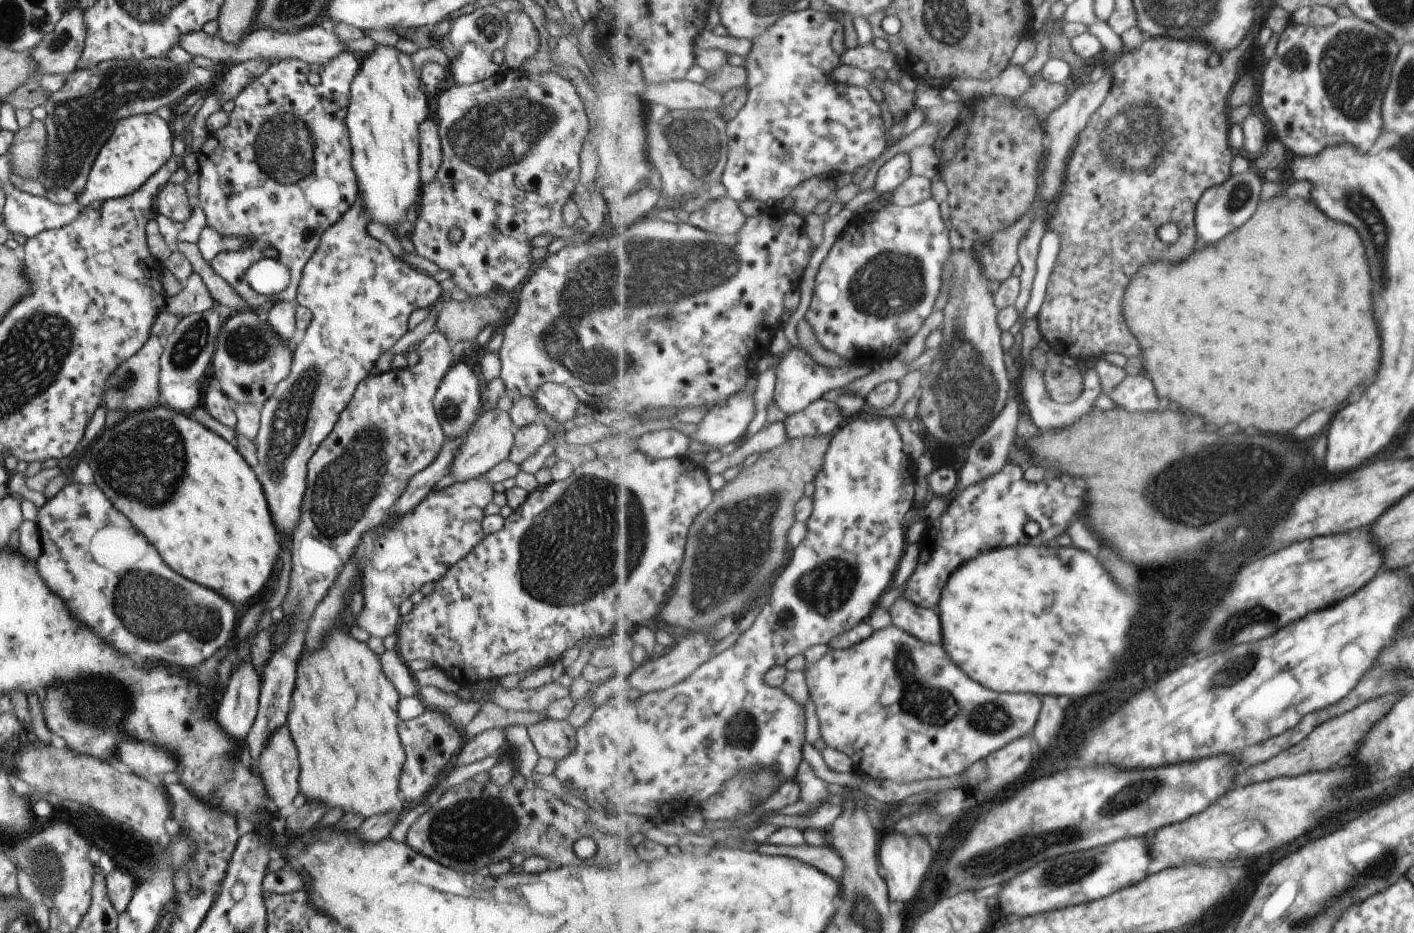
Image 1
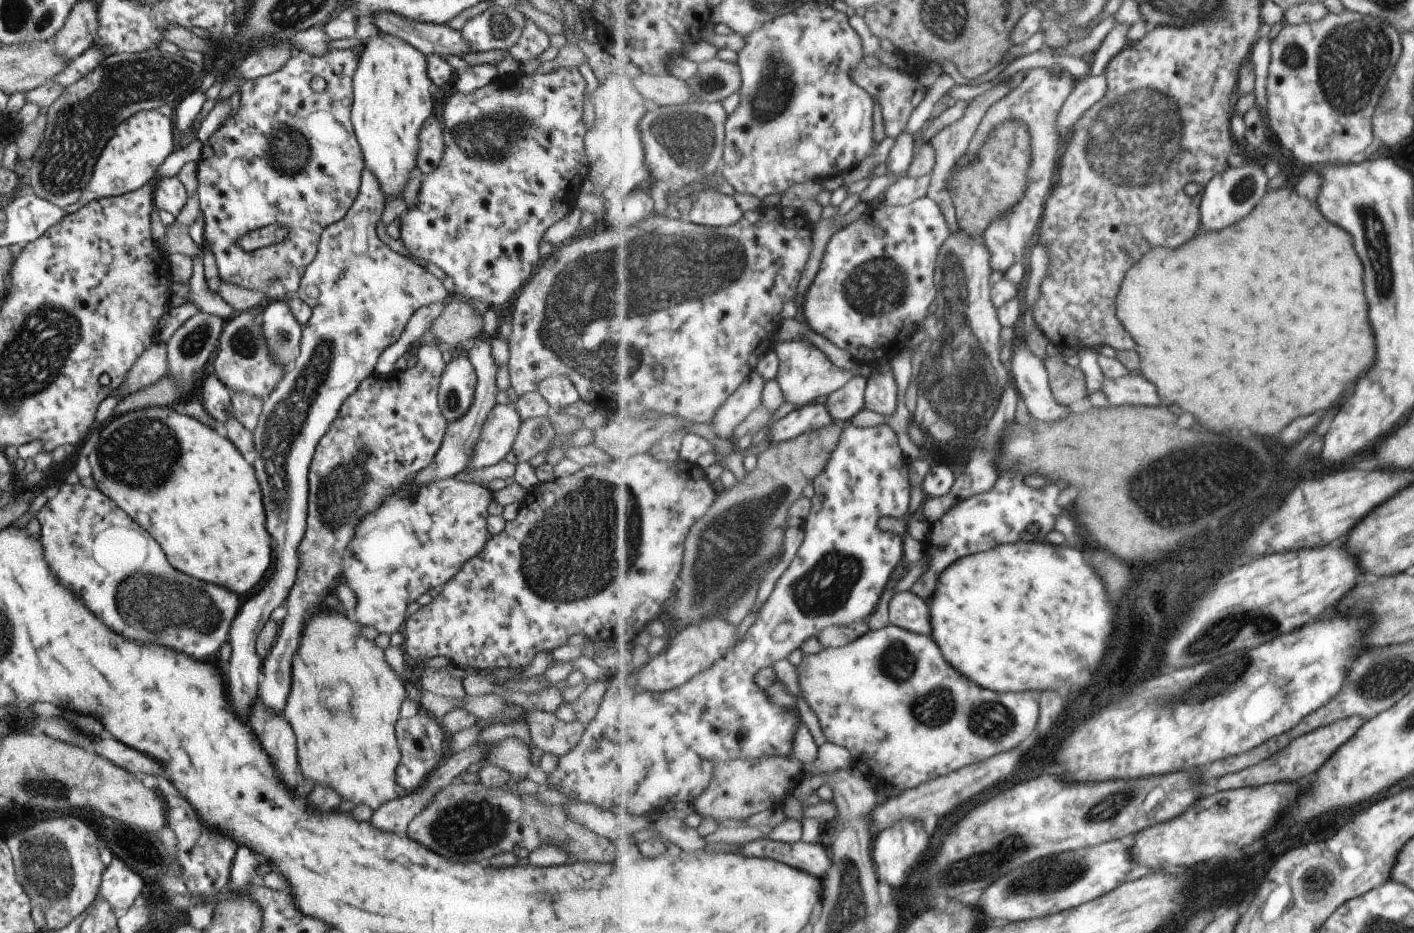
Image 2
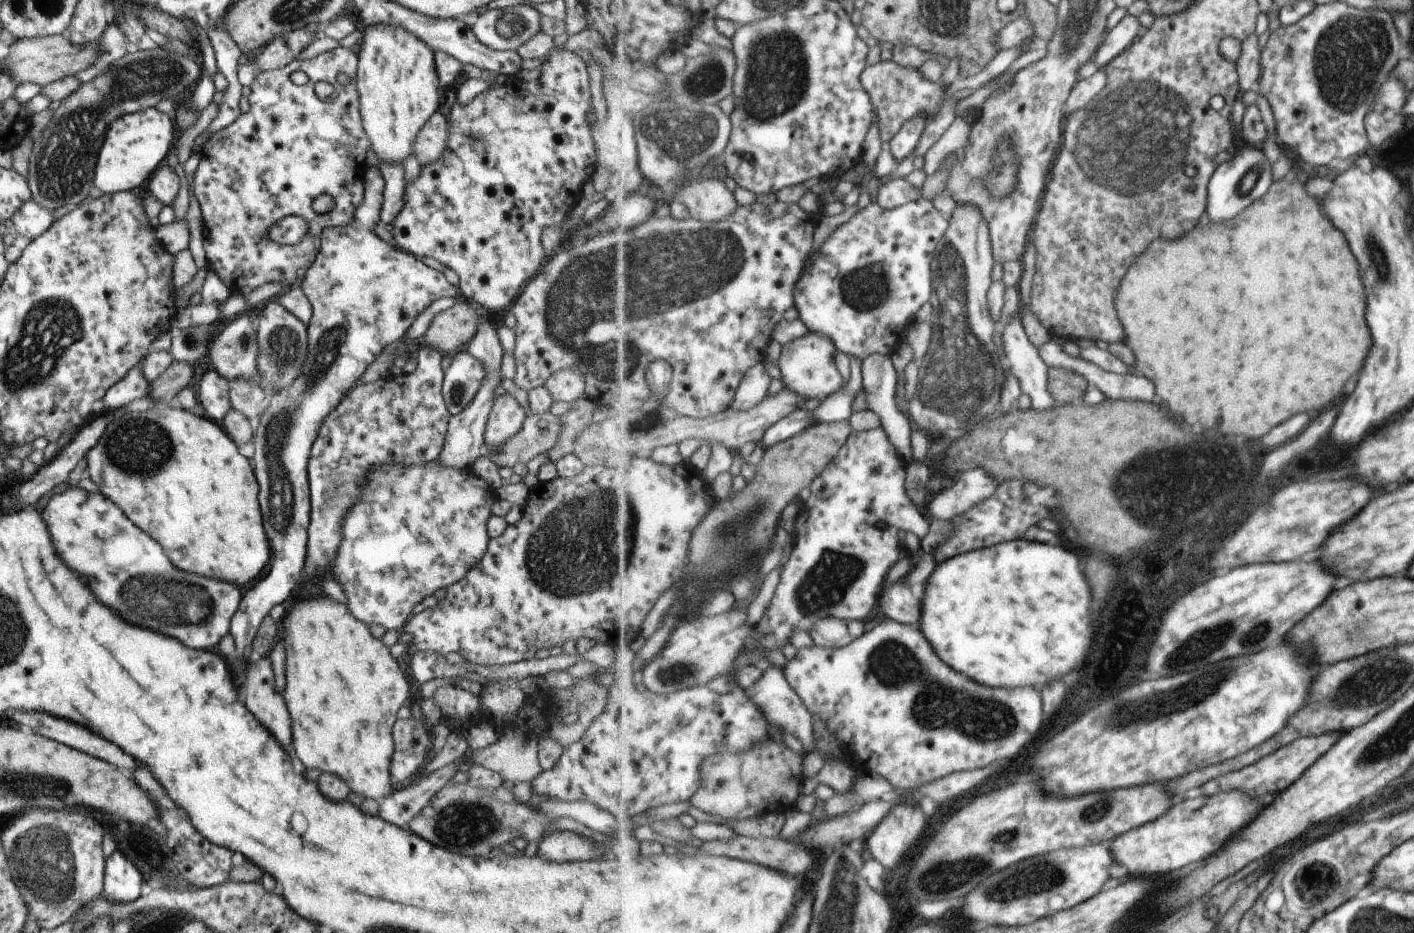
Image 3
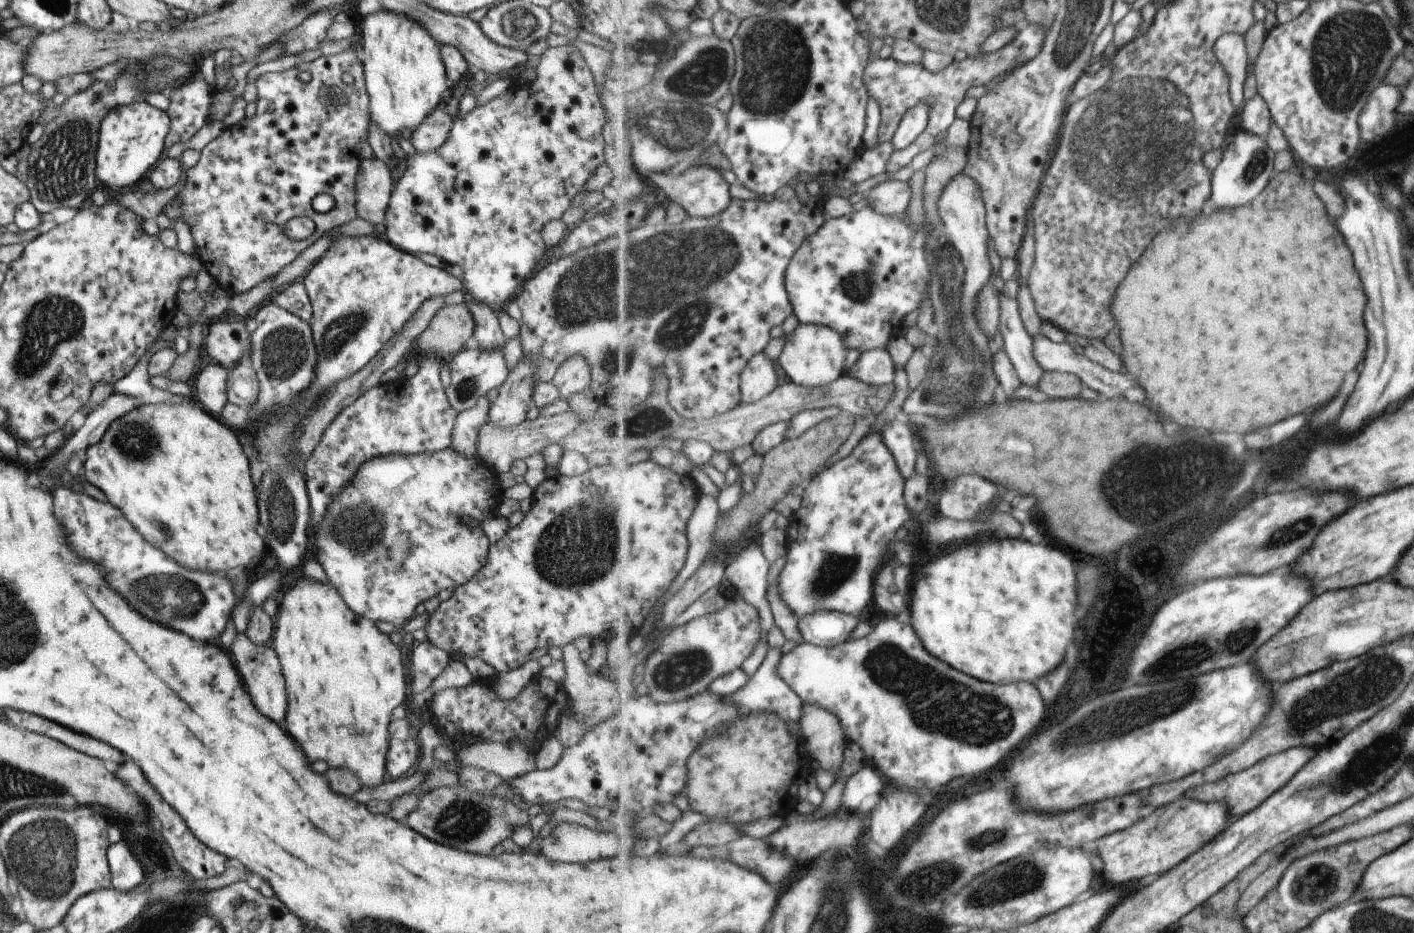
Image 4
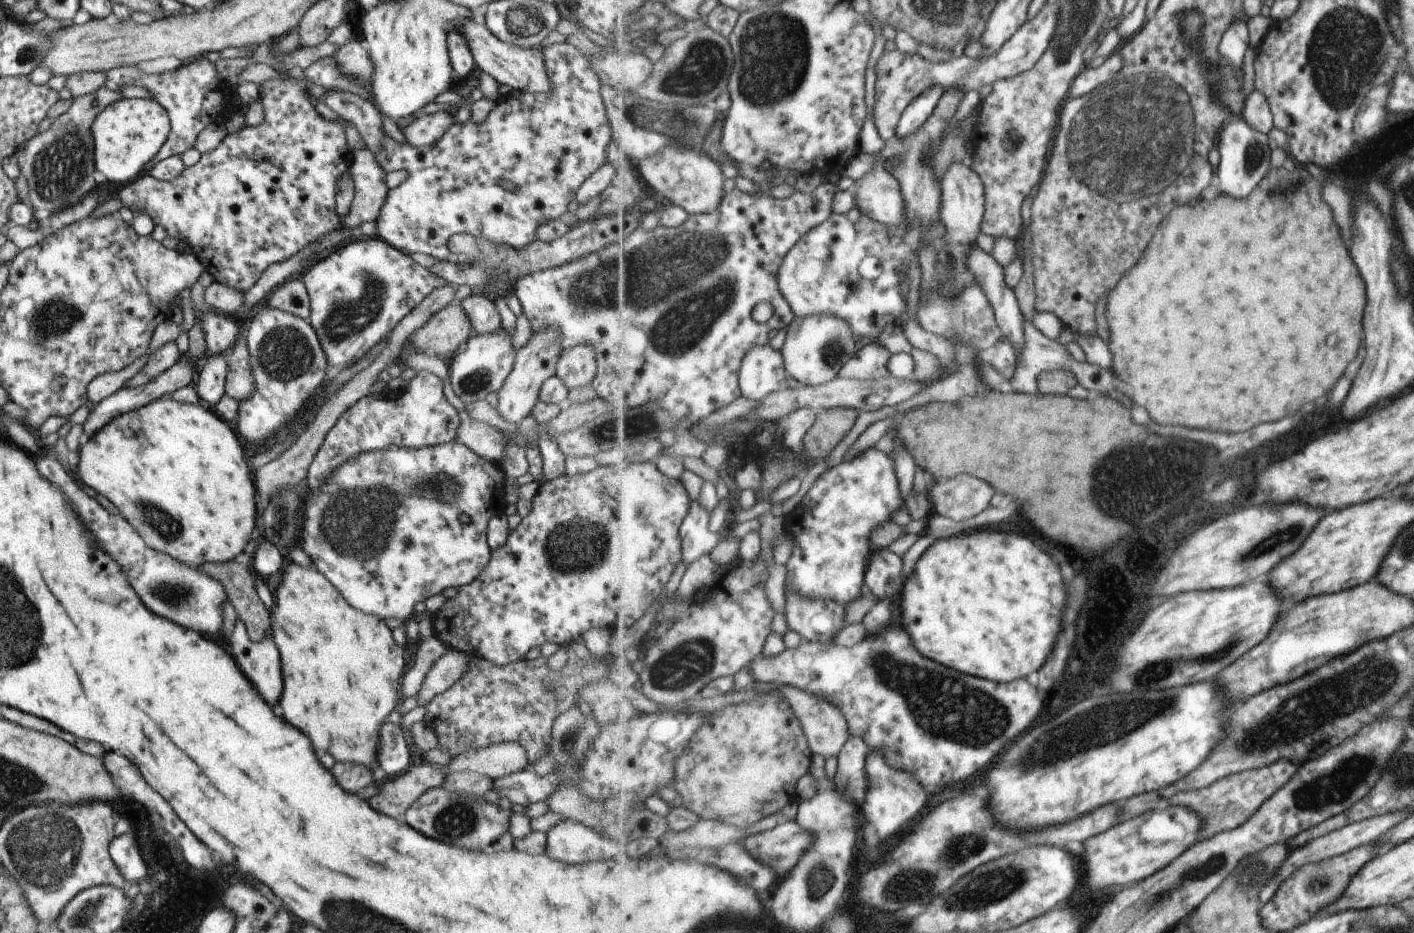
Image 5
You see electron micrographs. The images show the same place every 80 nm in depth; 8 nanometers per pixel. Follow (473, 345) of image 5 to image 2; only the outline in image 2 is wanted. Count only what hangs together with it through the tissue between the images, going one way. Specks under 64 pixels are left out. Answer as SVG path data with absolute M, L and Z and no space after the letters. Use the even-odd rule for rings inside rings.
M457 356L445 366L437 388L437 406L446 424L463 416L473 402L475 372L467 356Z

